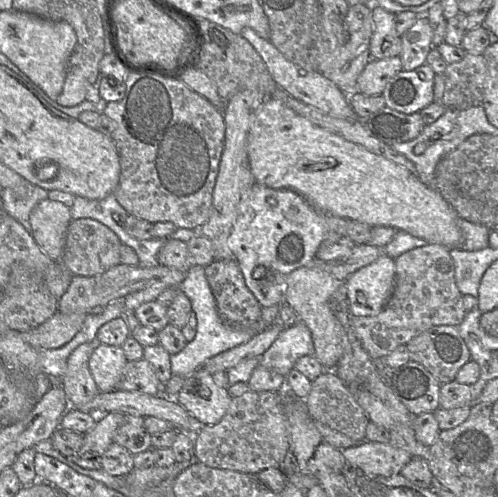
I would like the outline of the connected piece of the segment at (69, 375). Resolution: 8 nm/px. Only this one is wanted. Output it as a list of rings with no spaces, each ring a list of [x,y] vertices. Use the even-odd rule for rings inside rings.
[[[97,342],[79,345],[68,357],[65,375],[61,378],[67,402],[73,409],[89,412],[98,388],[89,370],[89,359]]]

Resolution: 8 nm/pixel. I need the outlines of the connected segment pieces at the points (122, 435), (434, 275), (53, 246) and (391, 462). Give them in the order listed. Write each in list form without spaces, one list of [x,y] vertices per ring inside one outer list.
[[[127,415],[124,423],[117,429],[113,443],[120,444],[132,455],[152,449],[151,435],[147,432],[144,417]]]
[[[428,244],[404,252],[394,260],[395,284],[385,306],[377,315],[351,315],[349,320],[351,341],[352,338],[358,341],[372,358],[385,357],[432,327],[457,327],[467,312],[463,294],[456,285],[450,249],[439,244]]]
[[[45,198],[30,215],[30,232],[37,245],[52,260],[61,259],[67,228],[72,221],[70,207]]]
[[[363,441],[358,445],[341,451],[346,462],[364,473],[375,476],[391,477],[400,474],[412,456],[403,449],[390,443]]]

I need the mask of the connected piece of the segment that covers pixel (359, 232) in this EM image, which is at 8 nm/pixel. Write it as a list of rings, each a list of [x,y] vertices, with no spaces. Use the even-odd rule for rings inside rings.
[[[254,182],[241,197],[228,246],[246,286],[261,307],[281,306],[285,302],[286,276],[306,267],[316,257],[328,233],[339,234],[357,244],[368,244],[372,228],[358,221],[321,213],[291,189],[274,189]]]

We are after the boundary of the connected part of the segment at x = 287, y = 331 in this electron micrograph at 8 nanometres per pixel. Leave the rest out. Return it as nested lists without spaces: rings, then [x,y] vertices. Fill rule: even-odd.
[[[302,321],[285,327],[260,357],[260,364],[286,377],[302,356],[315,353],[310,330]]]

